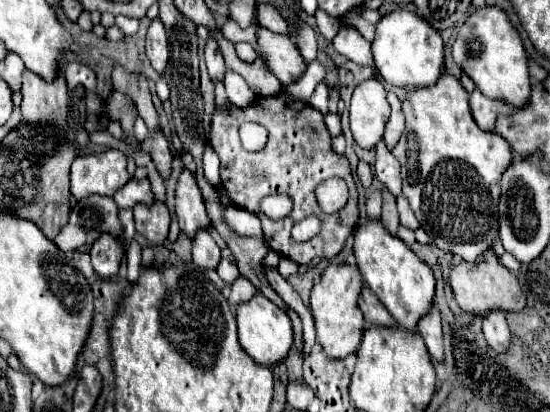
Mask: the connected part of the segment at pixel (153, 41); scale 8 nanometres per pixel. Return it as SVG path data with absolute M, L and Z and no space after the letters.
M159 17L151 21L151 27L147 31L145 49L147 49L147 57L149 57L151 65L159 73L163 73L165 71L165 65L167 65L169 49L167 49L167 33L165 33L165 27L163 27L163 23L161 23Z

